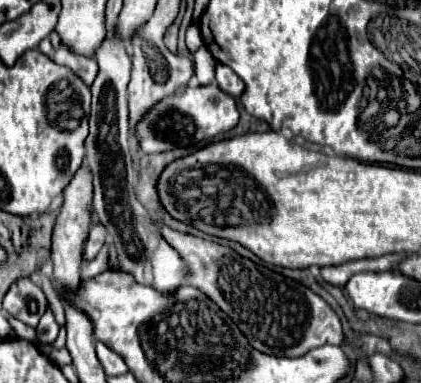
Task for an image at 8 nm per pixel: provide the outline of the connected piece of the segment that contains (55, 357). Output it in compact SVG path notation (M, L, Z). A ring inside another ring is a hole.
M64 347L64 349L52 349L50 359L52 359L58 367L62 367L62 365L70 365L70 363L72 363L70 353L68 353L68 349L66 349L66 347Z

